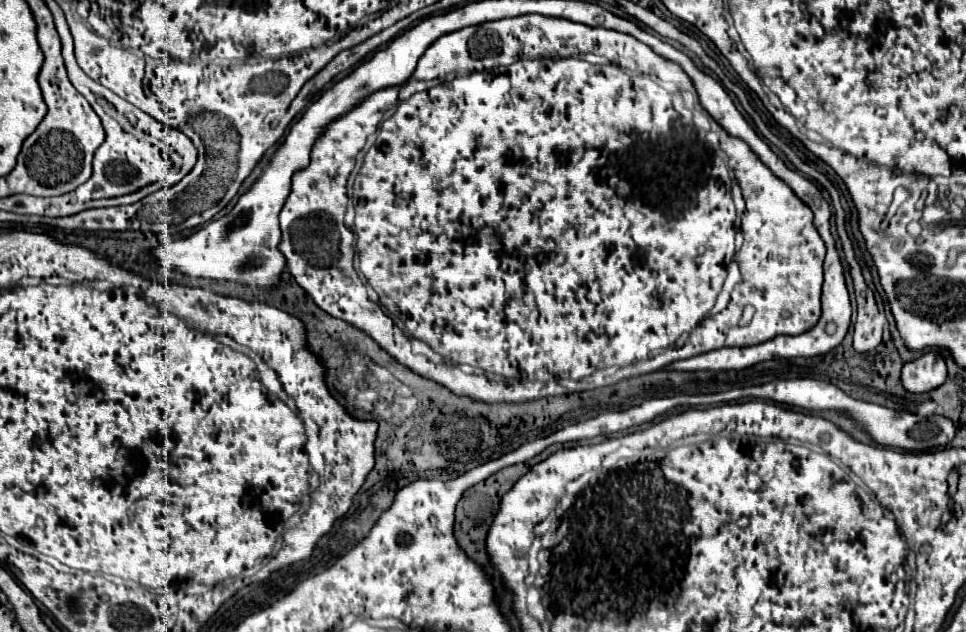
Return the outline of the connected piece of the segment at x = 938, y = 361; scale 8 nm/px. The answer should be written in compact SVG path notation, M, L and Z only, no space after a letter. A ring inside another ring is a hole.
M929 351L923 353L919 359L905 363L901 373L901 383L907 393L929 393L943 385L947 379L947 367L941 355Z

